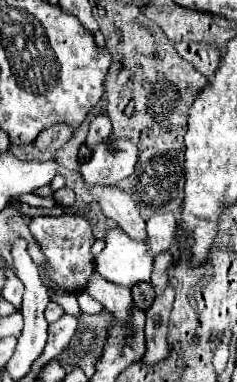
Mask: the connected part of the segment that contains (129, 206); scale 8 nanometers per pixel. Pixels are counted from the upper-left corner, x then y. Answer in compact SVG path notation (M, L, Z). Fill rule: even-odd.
M93 186L89 188L93 200L101 206L103 214L115 220L131 238L147 242L145 220L141 218L133 198L115 186Z

